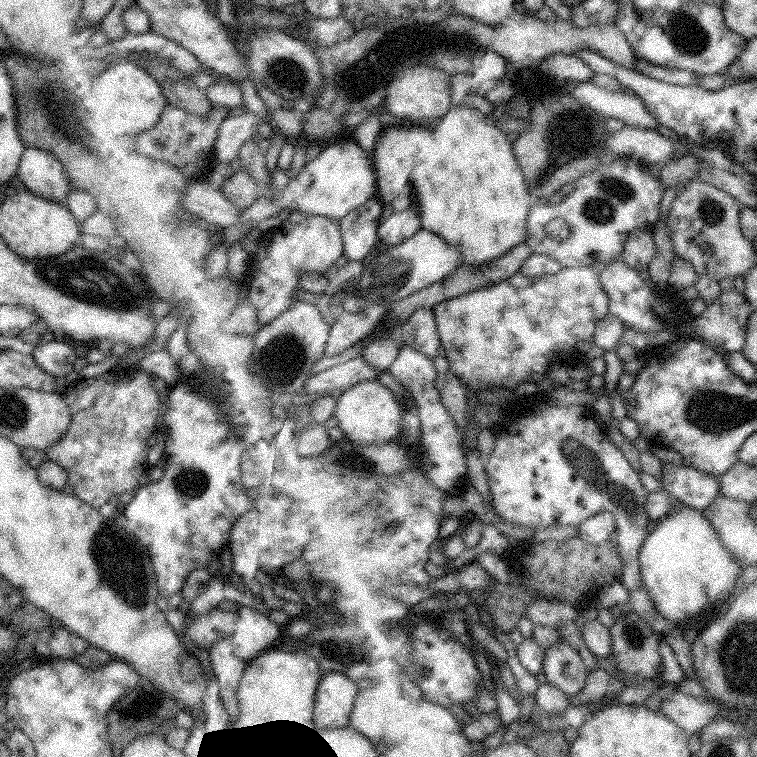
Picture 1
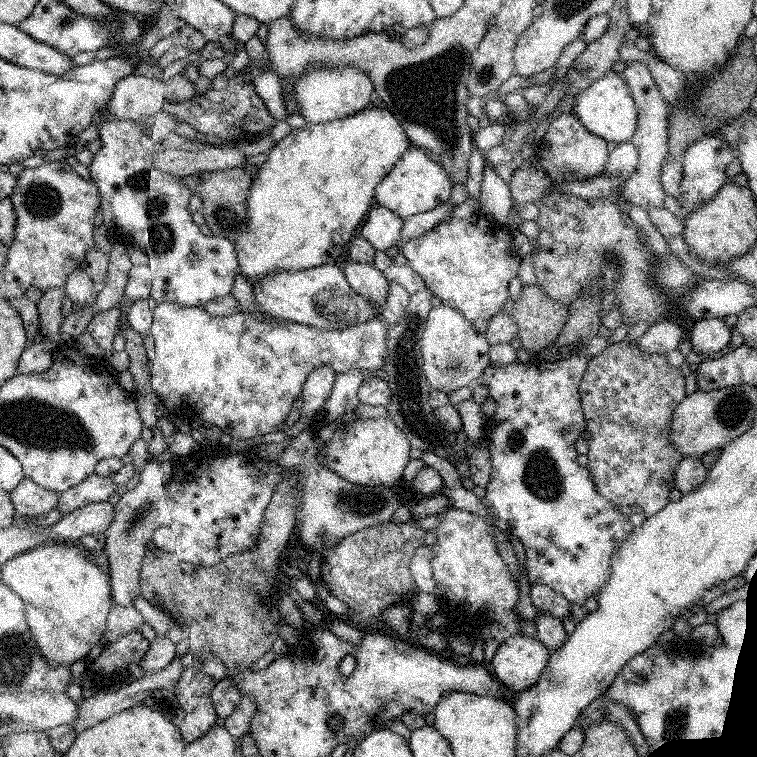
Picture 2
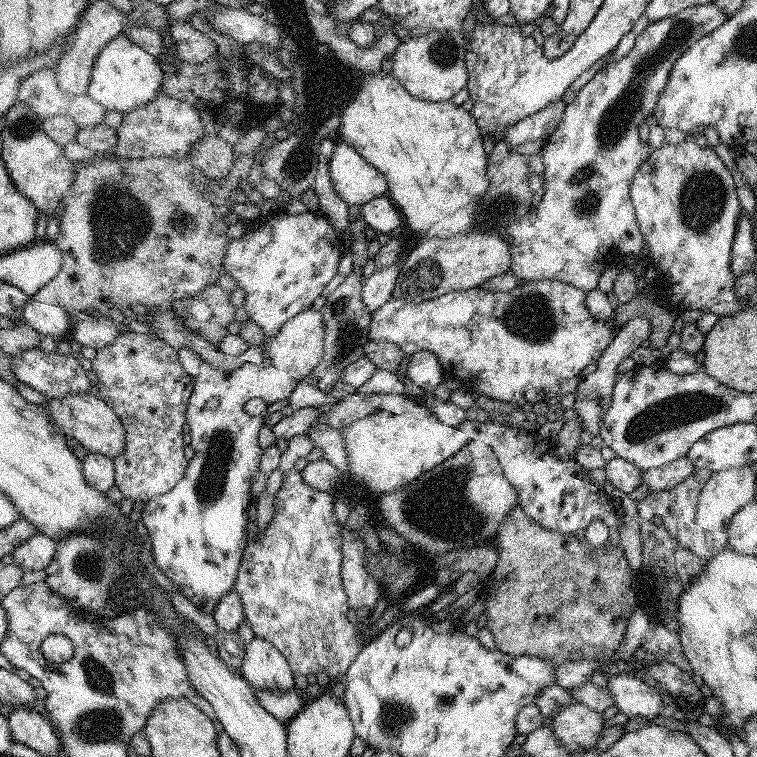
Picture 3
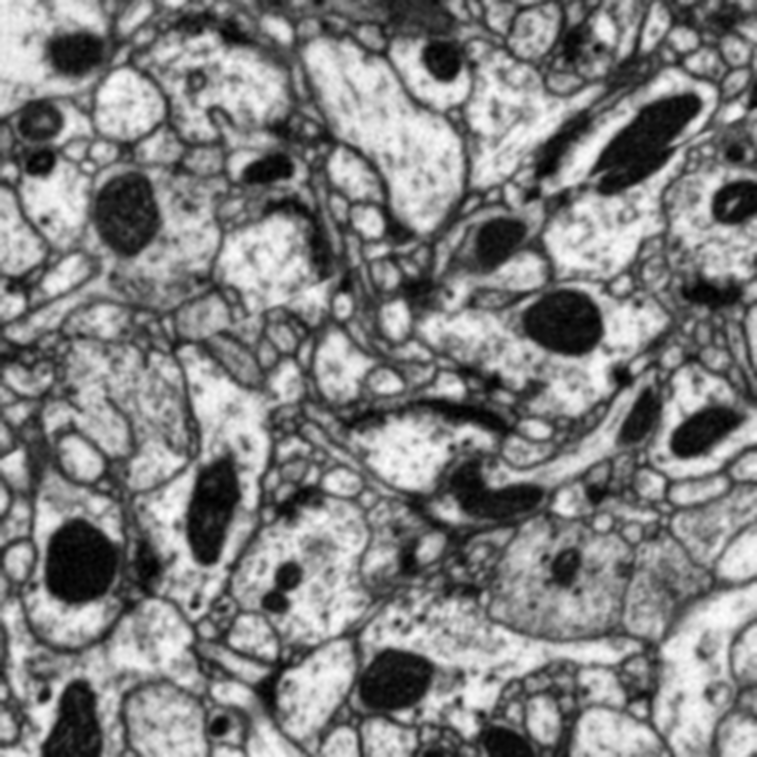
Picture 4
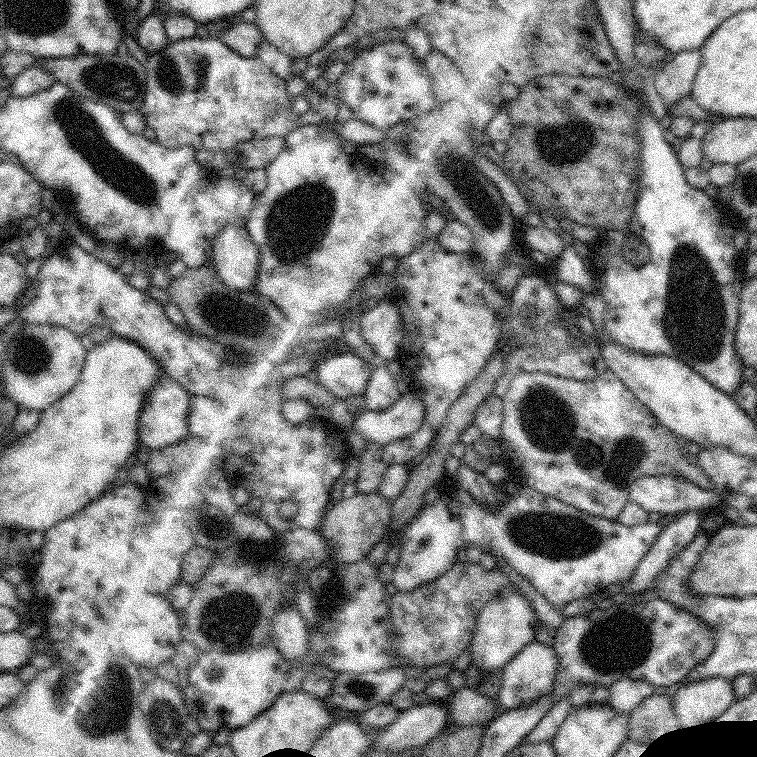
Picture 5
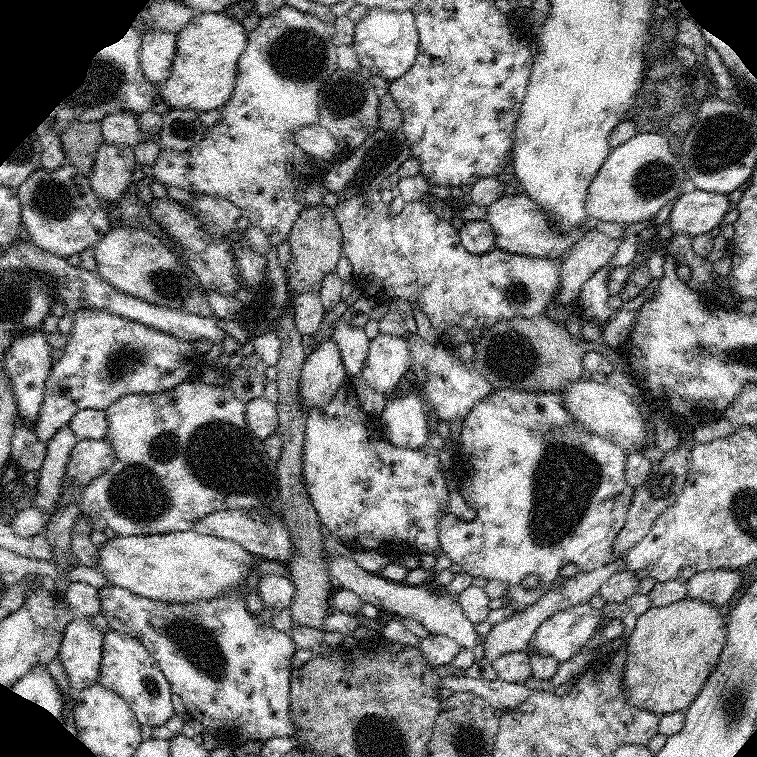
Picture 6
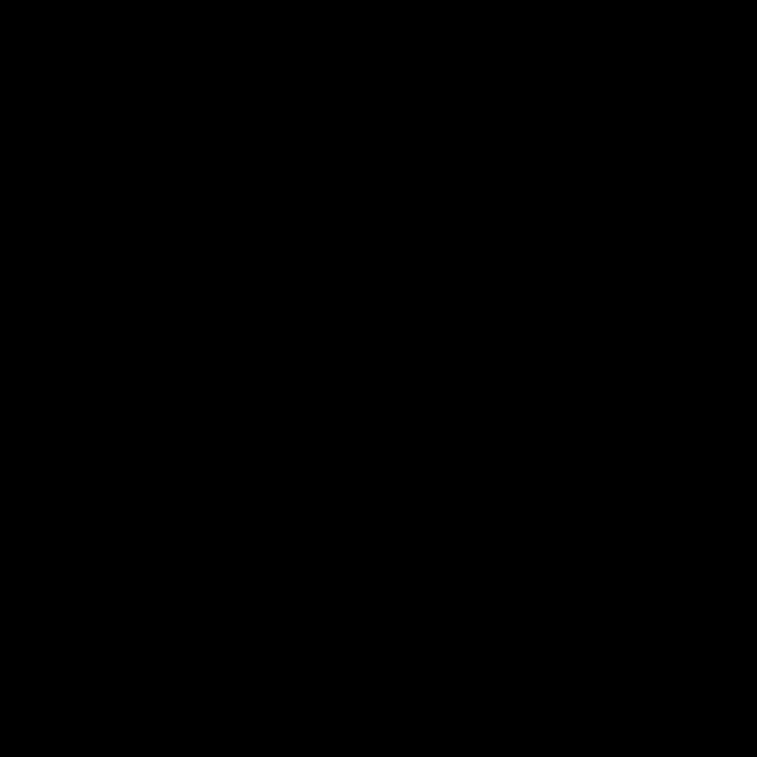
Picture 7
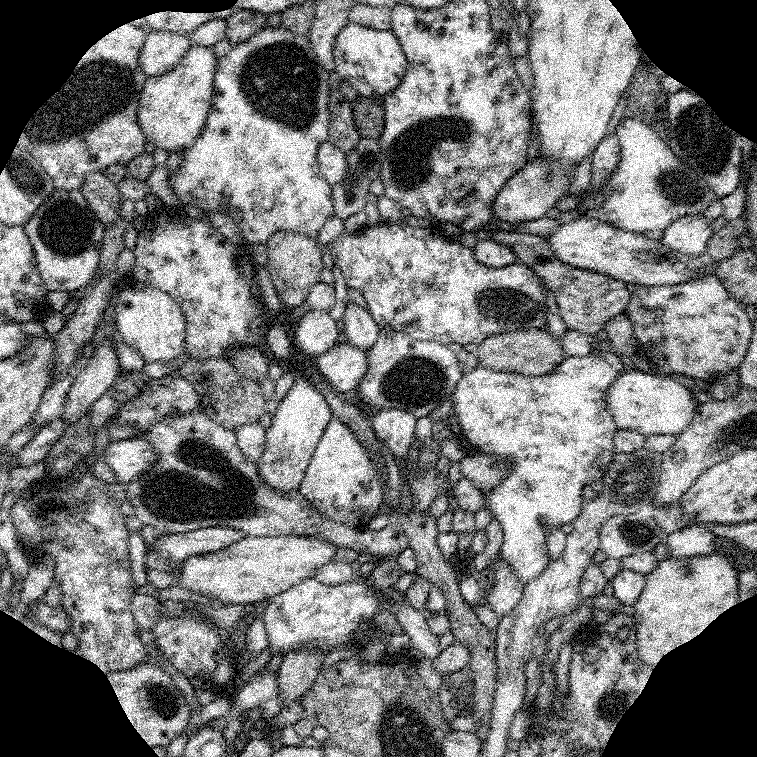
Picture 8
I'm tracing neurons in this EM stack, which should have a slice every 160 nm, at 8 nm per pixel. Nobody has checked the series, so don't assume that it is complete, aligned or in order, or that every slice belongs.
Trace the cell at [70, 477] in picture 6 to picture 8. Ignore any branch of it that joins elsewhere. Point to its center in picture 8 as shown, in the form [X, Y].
[128, 460]

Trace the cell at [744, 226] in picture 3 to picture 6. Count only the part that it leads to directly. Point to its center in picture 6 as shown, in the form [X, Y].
[720, 587]

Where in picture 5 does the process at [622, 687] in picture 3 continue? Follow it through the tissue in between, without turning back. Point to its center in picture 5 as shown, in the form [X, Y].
[674, 82]

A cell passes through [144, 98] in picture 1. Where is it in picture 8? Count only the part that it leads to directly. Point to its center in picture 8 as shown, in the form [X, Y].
[372, 64]

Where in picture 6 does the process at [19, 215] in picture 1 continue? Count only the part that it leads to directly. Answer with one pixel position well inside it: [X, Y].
[214, 42]

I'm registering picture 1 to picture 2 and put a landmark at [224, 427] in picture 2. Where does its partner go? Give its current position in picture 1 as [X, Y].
[528, 384]

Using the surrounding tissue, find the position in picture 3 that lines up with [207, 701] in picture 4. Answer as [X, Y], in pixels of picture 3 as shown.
[222, 723]

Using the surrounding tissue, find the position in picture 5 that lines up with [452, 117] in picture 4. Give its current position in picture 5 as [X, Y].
[82, 346]

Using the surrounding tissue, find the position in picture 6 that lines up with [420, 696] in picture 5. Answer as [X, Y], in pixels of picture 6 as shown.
[146, 149]

